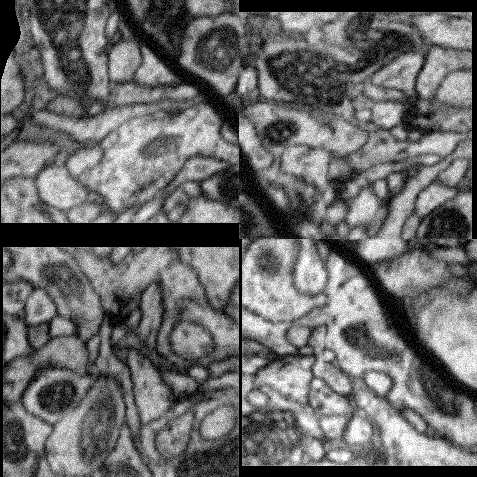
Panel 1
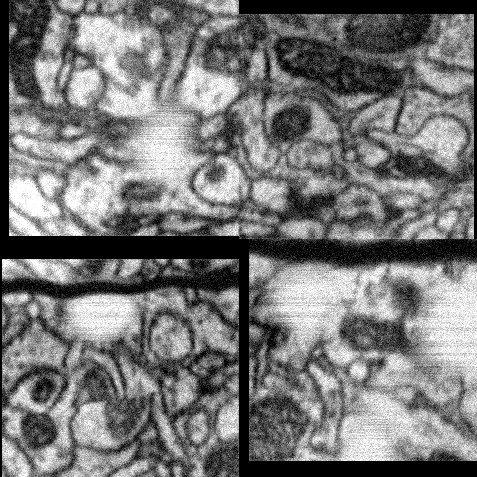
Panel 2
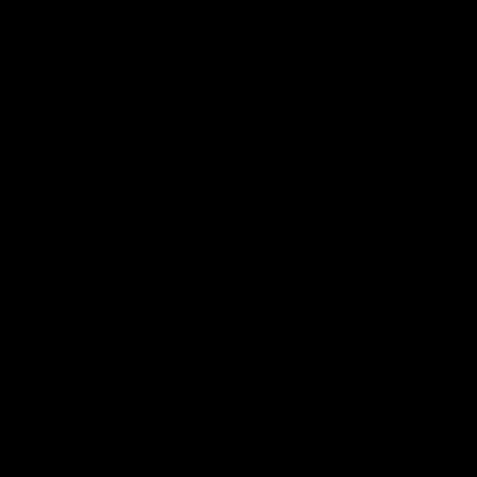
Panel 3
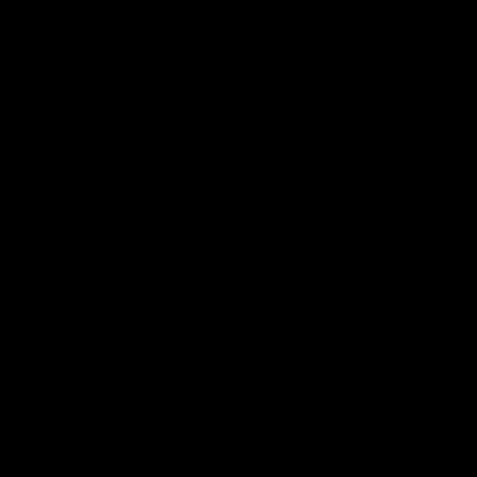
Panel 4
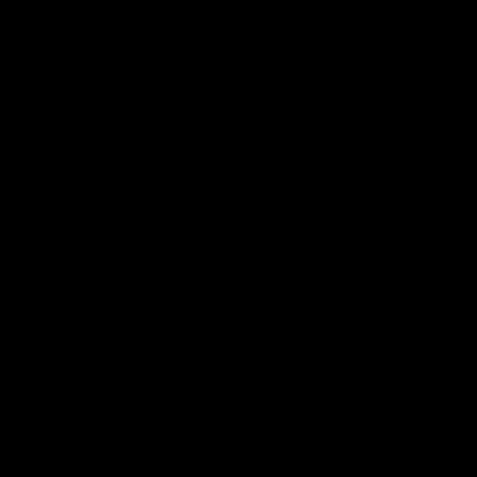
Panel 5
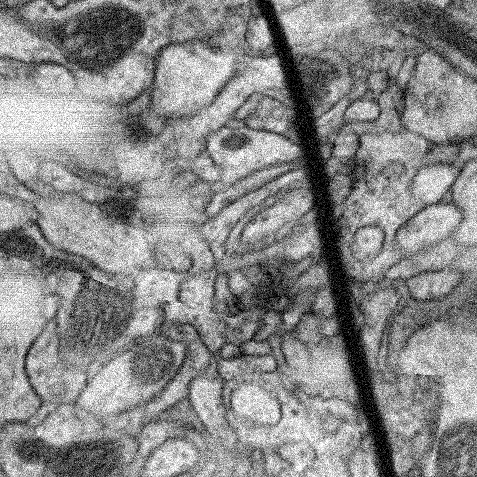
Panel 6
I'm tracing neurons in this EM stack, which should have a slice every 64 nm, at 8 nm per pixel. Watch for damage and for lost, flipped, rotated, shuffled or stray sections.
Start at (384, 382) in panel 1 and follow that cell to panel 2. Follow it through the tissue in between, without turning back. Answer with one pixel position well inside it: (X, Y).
(362, 372)

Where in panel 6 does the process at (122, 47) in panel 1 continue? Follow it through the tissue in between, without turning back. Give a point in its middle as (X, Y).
(50, 78)

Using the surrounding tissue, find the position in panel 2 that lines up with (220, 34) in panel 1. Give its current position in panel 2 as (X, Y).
(236, 30)

